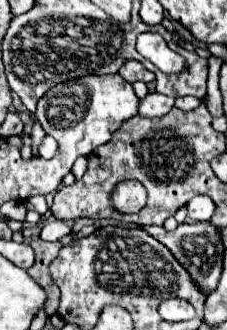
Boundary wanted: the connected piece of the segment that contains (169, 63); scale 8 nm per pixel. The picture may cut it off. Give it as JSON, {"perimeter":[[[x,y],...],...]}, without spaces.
{"perimeter":[[[140,33],[136,49],[164,73],[178,73],[184,67],[184,57],[172,51],[158,33]]]}

